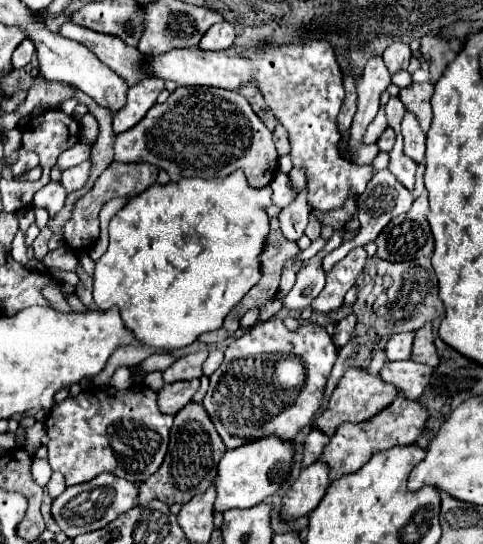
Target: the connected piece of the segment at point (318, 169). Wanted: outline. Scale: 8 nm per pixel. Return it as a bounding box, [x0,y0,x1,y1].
[145,41,375,211]

